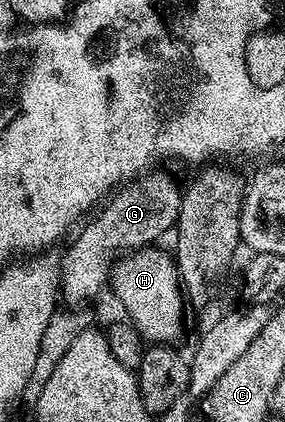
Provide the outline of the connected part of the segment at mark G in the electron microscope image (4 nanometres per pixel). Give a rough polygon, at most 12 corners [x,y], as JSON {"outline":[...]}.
{"outline":[[173,177],[120,187],[61,256],[64,305],[108,287],[120,254],[176,227]]}

